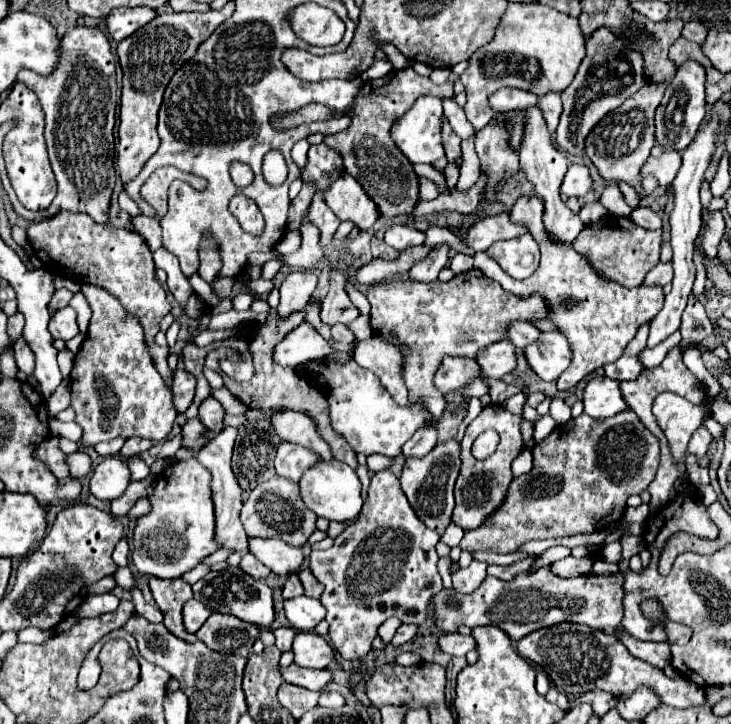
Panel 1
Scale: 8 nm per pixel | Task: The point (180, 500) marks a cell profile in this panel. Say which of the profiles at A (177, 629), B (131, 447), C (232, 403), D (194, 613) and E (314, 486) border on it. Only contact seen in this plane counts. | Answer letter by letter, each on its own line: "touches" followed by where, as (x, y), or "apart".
A: touches (165, 578)
B: apart
C: apart
D: apart
E: apart

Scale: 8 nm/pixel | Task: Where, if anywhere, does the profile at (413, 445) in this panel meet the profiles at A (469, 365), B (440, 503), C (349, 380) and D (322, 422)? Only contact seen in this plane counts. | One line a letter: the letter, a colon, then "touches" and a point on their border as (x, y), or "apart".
A: apart
B: touches (423, 455)
C: touches (414, 433)
D: apart

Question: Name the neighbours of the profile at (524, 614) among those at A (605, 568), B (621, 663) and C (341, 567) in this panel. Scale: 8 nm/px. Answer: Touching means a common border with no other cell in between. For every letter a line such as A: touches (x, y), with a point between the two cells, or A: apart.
A: touches (605, 575)
B: touches (563, 622)
C: touches (432, 602)

